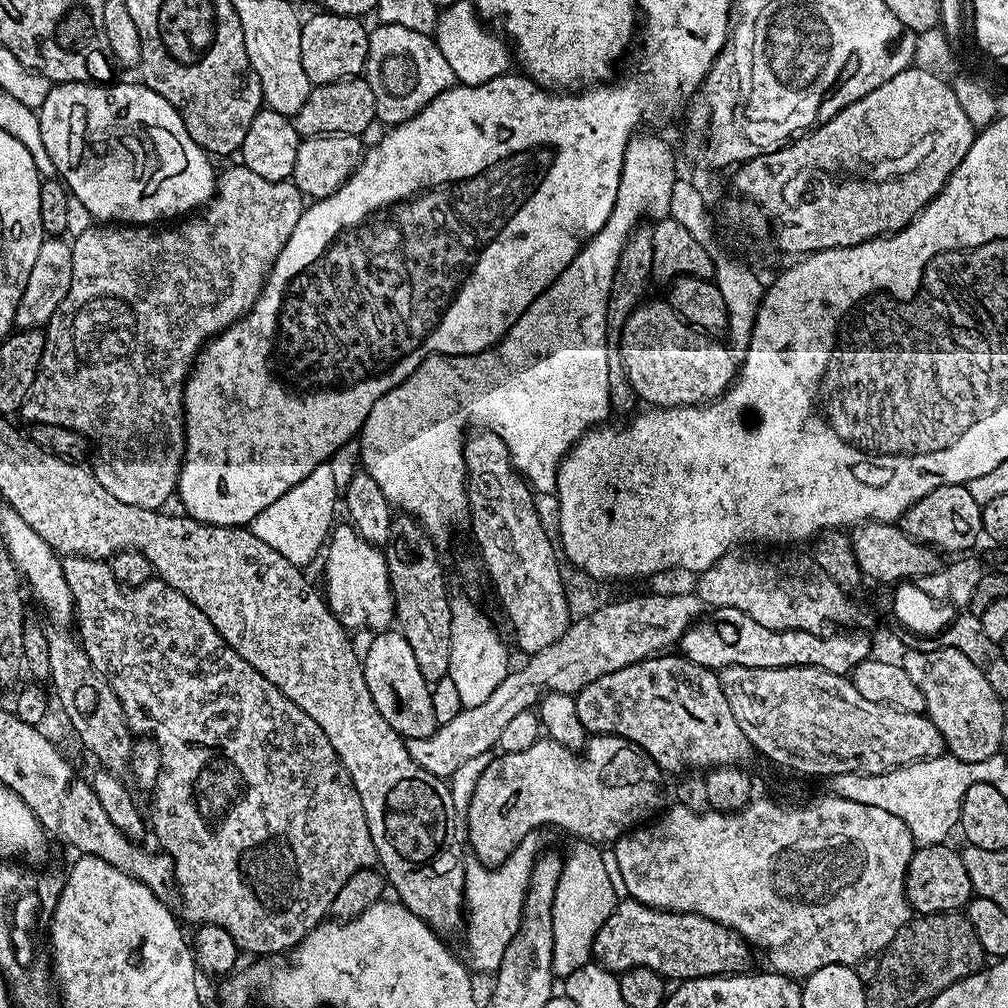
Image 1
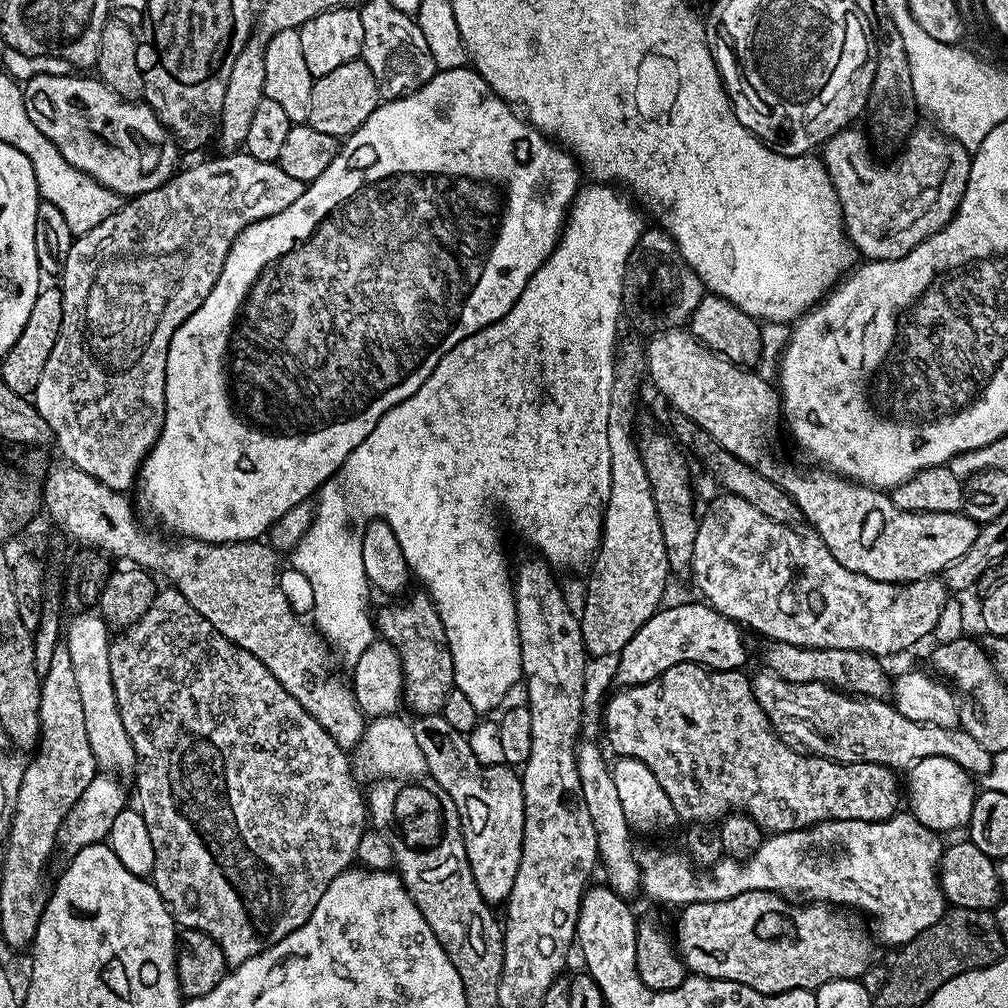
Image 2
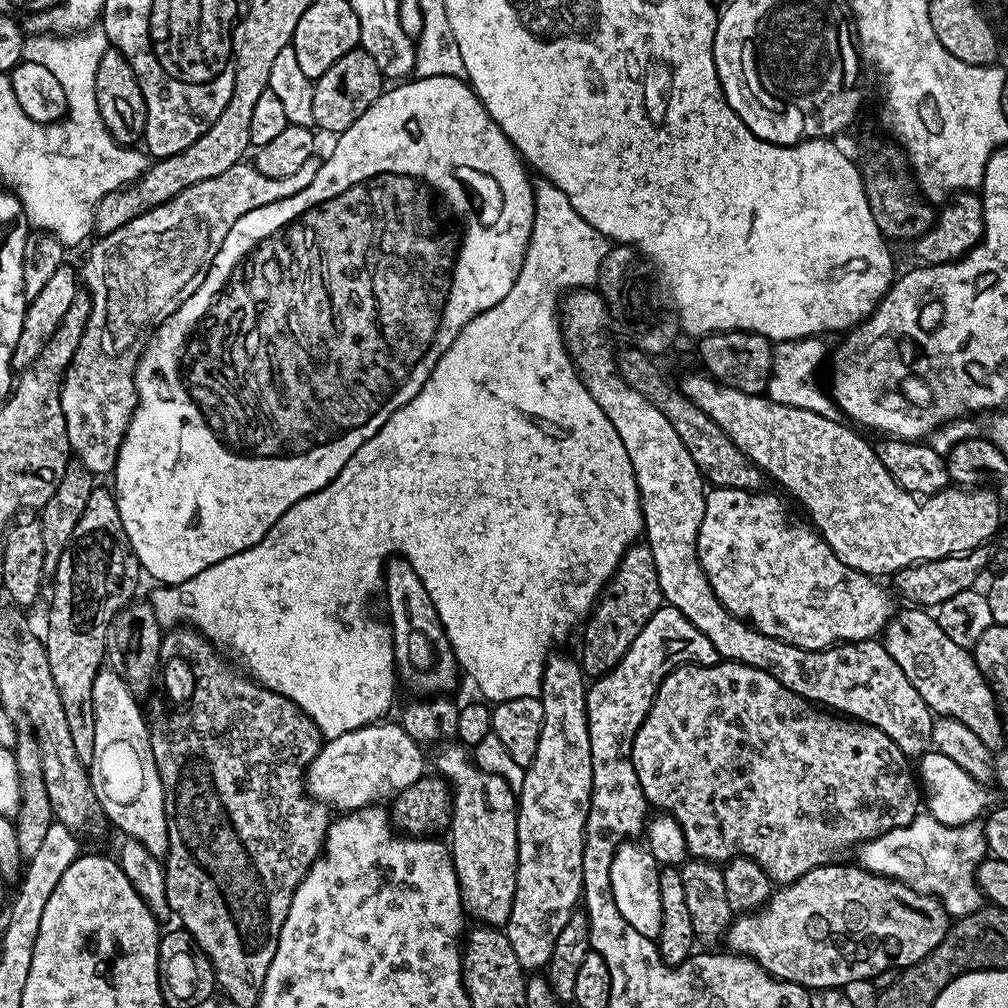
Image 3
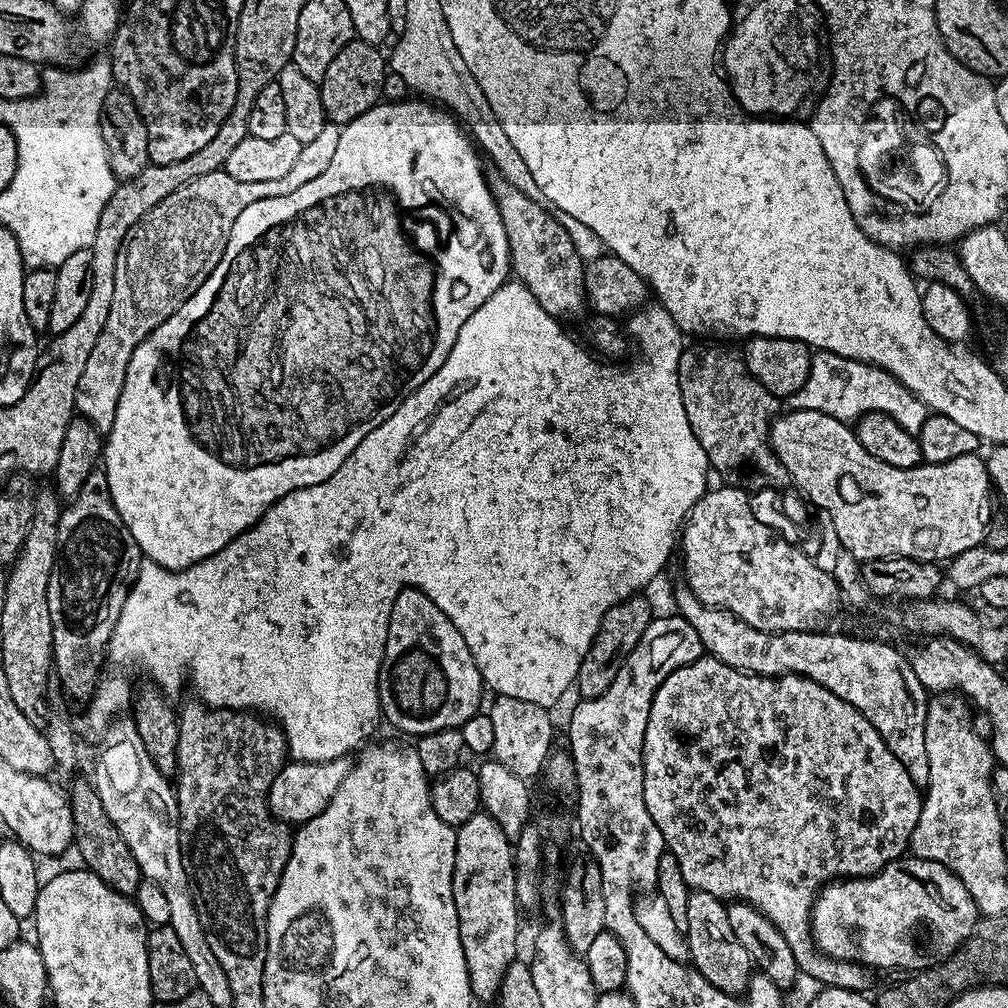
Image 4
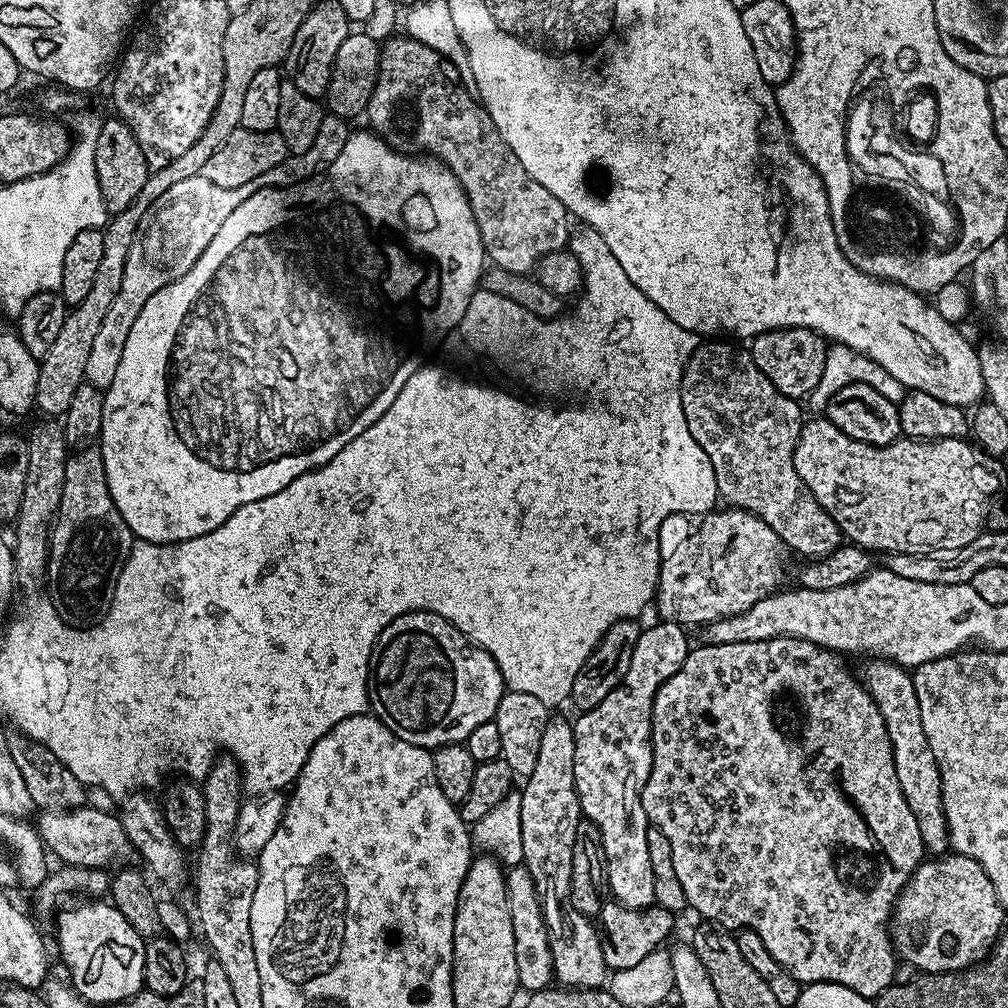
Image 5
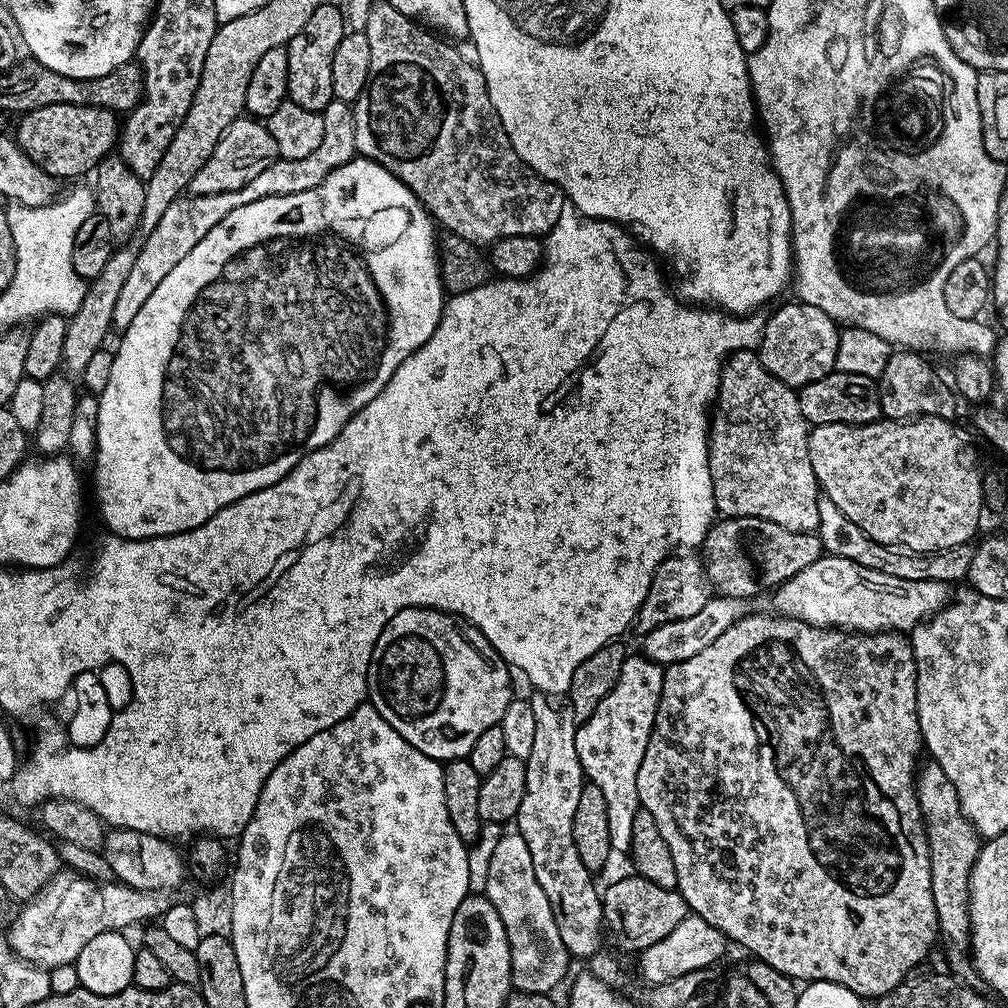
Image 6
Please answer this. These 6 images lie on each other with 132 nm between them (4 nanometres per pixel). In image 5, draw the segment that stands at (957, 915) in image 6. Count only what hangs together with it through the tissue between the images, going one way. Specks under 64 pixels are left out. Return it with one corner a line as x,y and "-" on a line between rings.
872,658
867,662
869,664
864,668
862,683
886,722
896,759
898,786
902,786
902,794
906,798
906,806
910,806
910,814
914,814
914,822
918,822
918,834
922,834
925,849
933,857
939,858
950,848
948,822
942,804
942,778
934,750
930,750
930,738
926,738
926,729
922,726
922,710
918,710
914,682
909,669
900,667
893,660

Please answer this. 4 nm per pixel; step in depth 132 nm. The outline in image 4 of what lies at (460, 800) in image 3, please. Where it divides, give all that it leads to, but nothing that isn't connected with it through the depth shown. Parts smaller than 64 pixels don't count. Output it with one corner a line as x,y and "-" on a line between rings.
481,810
461,828
456,829
456,853
454,854
454,906
458,910
458,930
462,938
462,950
466,954
466,970
470,974
470,986
477,1001
495,1001
500,994
502,978
517,959
516,943
520,940
521,909
516,902
516,858
513,841
498,826
498,822

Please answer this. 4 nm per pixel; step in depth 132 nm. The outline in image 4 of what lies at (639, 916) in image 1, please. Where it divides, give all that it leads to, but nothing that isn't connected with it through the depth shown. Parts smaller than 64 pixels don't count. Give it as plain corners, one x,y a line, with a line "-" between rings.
911,854
905,855
899,860
891,860
880,872
872,876
858,876
855,878
840,878
835,882
829,882
823,887
816,896
816,901
812,904
812,939
816,941
819,951
826,953
835,960
849,960
855,964
863,964
873,970
885,970
890,967
906,967
913,970
921,968
932,968
935,964
940,964
948,956
953,956
964,943
969,934
976,928
978,911
974,898
970,898
970,890
960,881
951,870
942,866
942,862
924,860
921,856

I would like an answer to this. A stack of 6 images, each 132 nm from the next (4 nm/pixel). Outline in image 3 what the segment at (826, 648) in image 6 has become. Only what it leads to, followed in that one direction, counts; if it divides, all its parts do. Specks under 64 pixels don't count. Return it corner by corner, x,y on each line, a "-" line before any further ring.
721,662
707,666
685,666
676,668
660,683
654,702
632,743
632,761
638,774
638,782
653,809
671,814
682,828
686,838
689,857
713,862
727,862
735,856
749,856
757,860
762,870
772,879
773,885
793,884
802,874
820,864
829,863
839,852
855,849
866,840
901,828
918,815
922,804
922,792
914,779
914,772
908,769
909,757
898,750
898,746
882,730
872,728
863,722
853,722
836,714
829,714
813,706
798,694
794,694
782,682
754,666

